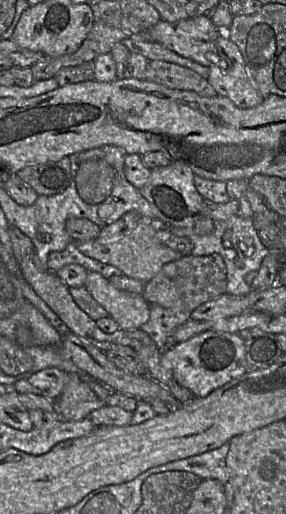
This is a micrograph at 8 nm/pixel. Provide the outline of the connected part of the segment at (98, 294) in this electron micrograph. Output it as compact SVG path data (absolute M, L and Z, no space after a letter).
M88 271L84 287L120 329L140 330L150 317L150 304L140 294L118 289L98 272Z

